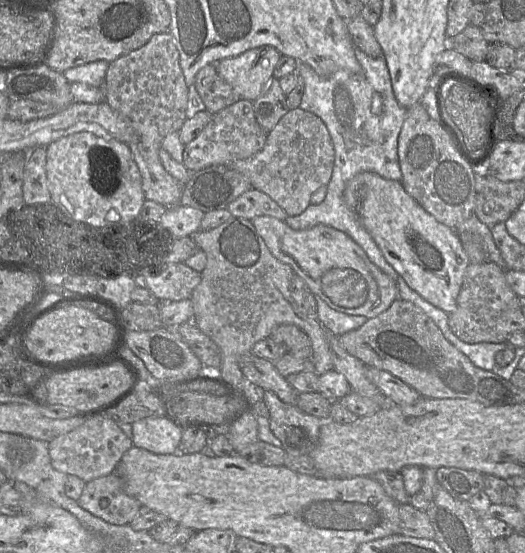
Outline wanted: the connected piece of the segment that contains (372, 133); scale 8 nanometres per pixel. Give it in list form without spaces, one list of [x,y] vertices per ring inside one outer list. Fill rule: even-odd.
[[[355,47],[355,56],[361,66],[360,73],[351,73],[341,69],[331,77],[318,75],[310,66],[298,63],[297,74],[304,81],[304,94],[299,108],[312,112],[325,124],[334,147],[334,163],[331,182],[335,183],[338,196],[348,212],[352,212],[344,202],[344,191],[348,182],[362,172],[374,172],[382,178],[402,182],[402,172],[398,158],[398,139],[403,126],[407,108],[397,101],[391,84],[389,70],[383,57],[373,58]]]

